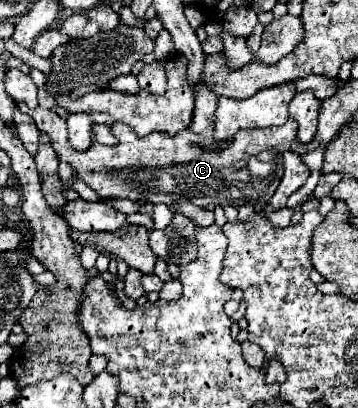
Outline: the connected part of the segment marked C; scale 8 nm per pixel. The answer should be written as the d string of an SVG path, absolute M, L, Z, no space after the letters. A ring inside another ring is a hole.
M37 107L33 111L29 111L29 115L33 117L37 129L41 133L49 133L51 137L51 143L55 145L55 151L59 155L61 161L67 161L79 179L83 179L91 189L95 189L103 199L131 199L131 201L145 201L145 203L165 203L165 205L171 205L171 203L195 203L197 207L207 207L207 205L221 205L221 207L227 207L227 205L233 205L233 207L241 207L241 205L265 205L269 203L271 195L275 193L273 189L277 187L279 183L279 177L283 175L283 169L281 169L281 159L275 159L279 157L283 151L287 151L291 147L291 141L295 139L295 133L297 133L297 123L293 119L289 119L285 125L281 127L267 127L267 129L255 129L255 131L243 131L243 133L235 133L231 143L227 145L227 149L219 149L219 143L215 143L213 137L201 137L193 131L181 131L179 135L175 137L169 137L165 133L151 133L147 137L137 137L133 129L127 129L127 139L123 135L123 123L113 123L111 125L111 131L113 135L119 139L119 145L115 147L107 147L107 145L99 145L99 143L93 143L91 149L87 149L85 153L77 153L69 141L67 141L67 125L65 125L65 119L61 119L55 111L51 109L45 109L45 107ZM247 157L257 157L261 161L271 161L277 165L275 171L273 171L273 185L271 189L265 187L265 183L257 177L253 179L249 169L247 169Z

